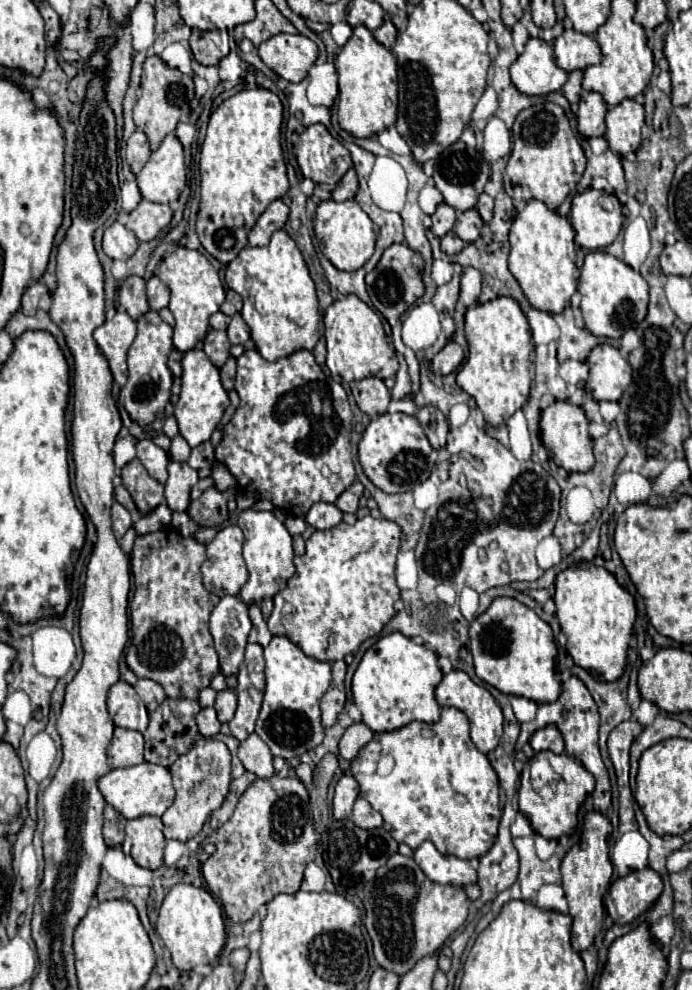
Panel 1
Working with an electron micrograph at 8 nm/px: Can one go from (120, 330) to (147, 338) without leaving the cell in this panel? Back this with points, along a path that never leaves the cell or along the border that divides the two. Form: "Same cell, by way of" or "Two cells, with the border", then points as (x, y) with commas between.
Two cells, with the border (118, 389), (121, 389), (128, 380), (127, 354), (137, 335), (136, 320)

